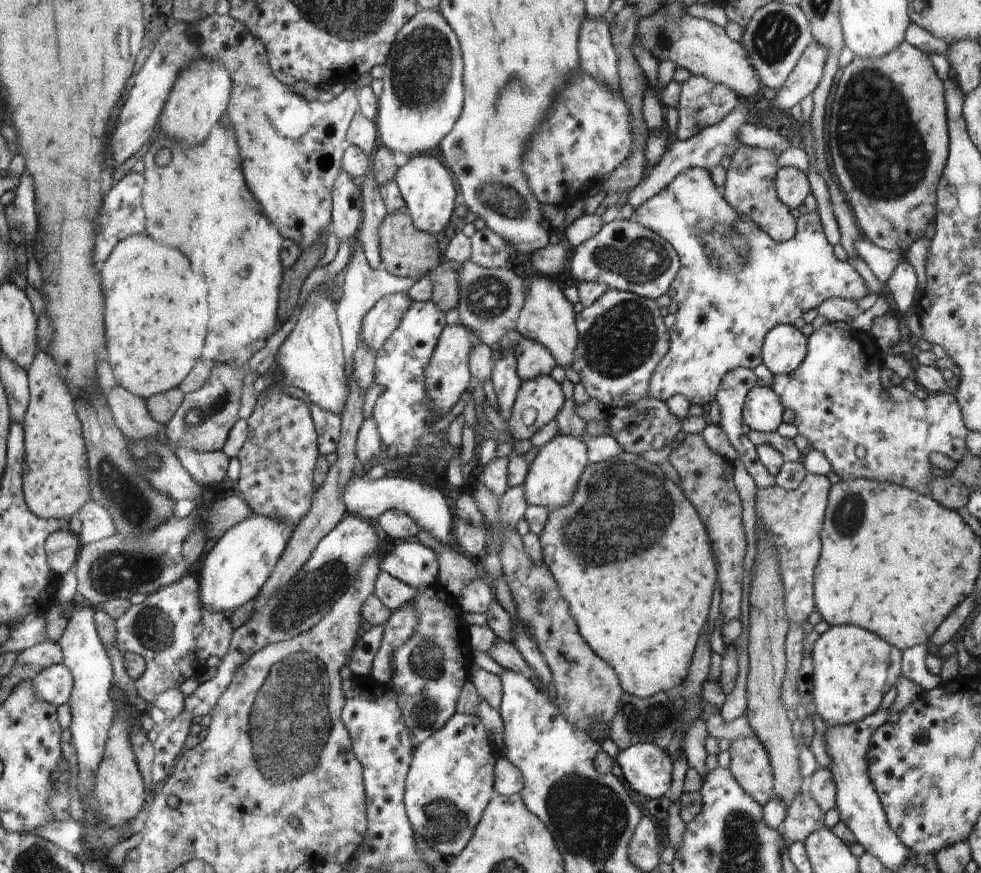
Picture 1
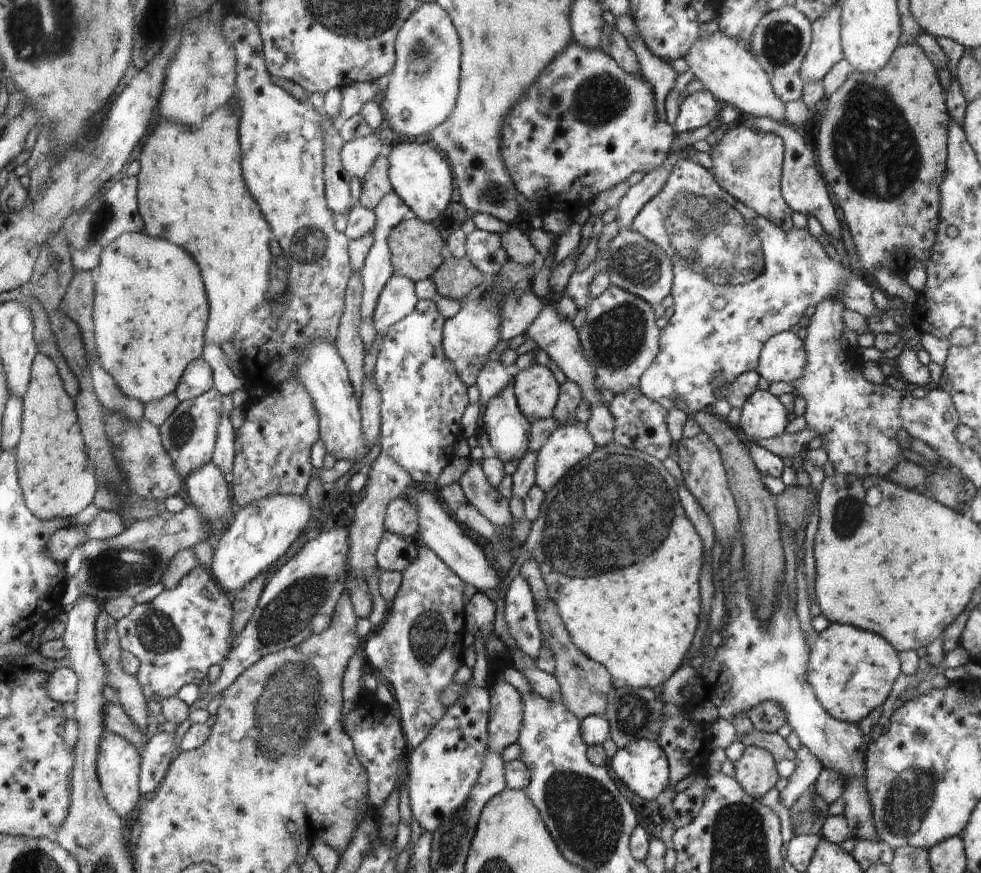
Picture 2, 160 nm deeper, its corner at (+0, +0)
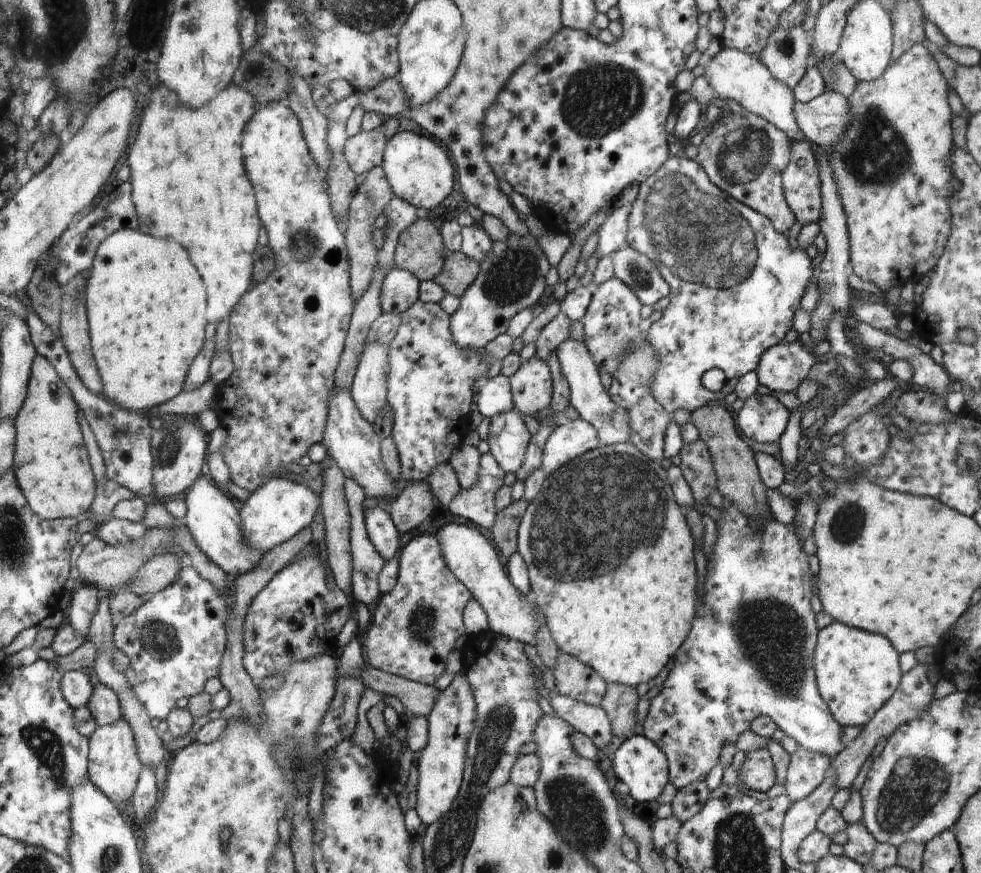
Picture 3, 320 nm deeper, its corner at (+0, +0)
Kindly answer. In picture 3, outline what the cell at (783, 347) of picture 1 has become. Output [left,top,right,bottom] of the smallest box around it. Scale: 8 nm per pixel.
[759,340,820,392]

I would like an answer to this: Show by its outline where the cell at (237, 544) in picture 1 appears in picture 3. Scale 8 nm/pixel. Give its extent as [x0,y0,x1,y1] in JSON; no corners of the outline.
[241,477,320,554]

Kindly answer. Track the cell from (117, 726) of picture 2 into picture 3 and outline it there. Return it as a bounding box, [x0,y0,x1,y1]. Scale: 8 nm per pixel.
[89,683,123,726]

